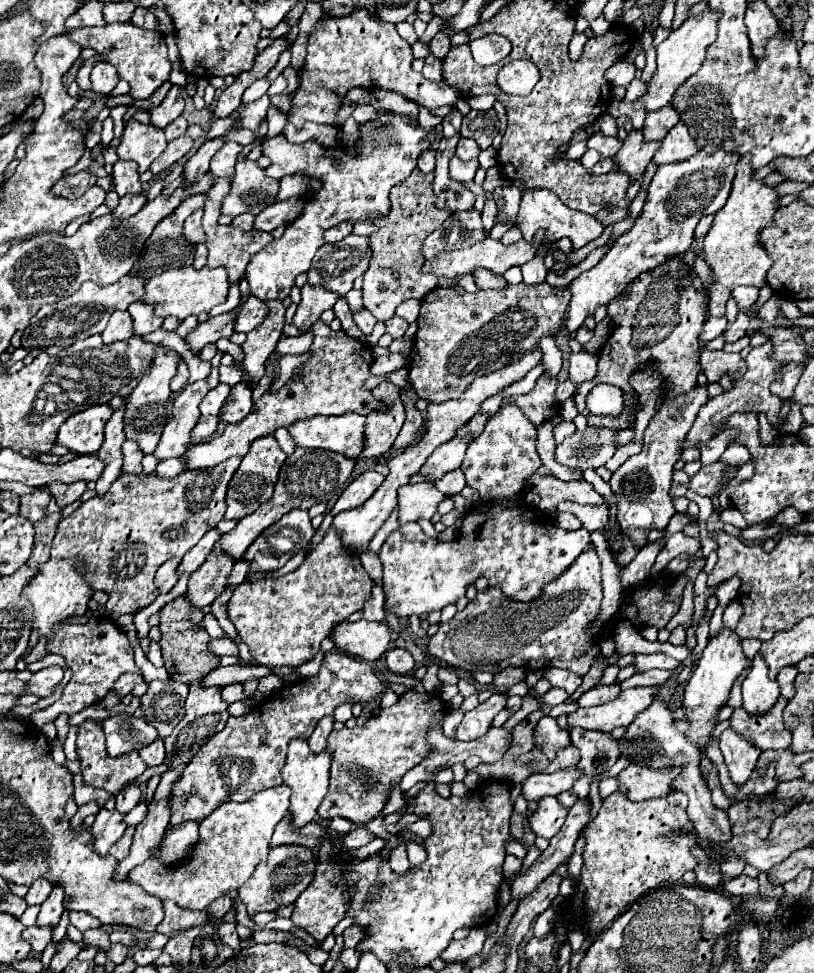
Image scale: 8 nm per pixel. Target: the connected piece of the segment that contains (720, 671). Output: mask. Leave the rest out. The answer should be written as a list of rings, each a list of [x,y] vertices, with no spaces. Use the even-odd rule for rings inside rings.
[[[722,629],[720,635],[710,637],[710,641],[702,653],[702,659],[698,661],[698,667],[686,685],[684,701],[682,701],[682,709],[690,723],[690,729],[686,731],[686,739],[692,745],[696,745],[700,751],[706,751],[706,747],[710,745],[718,713],[728,703],[730,689],[732,689],[736,677],[742,673],[744,665],[746,665],[746,655],[742,651],[740,637],[736,637],[734,631]]]

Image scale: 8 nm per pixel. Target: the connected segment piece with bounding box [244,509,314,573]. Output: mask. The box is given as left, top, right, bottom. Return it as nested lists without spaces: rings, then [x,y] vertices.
[[[292,509],[276,525],[270,525],[252,547],[246,549],[244,561],[250,563],[250,573],[264,573],[284,567],[284,563],[300,549],[308,547],[314,535],[308,511]]]

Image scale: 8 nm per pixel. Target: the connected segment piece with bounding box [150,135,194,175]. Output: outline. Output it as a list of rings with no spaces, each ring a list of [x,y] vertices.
[[[180,137],[180,139],[176,139],[176,141],[170,141],[168,143],[168,147],[164,149],[164,153],[150,165],[150,171],[154,173],[154,175],[158,175],[158,173],[164,173],[164,171],[168,171],[172,165],[176,165],[184,155],[188,155],[190,153],[190,149],[192,149],[192,139],[190,137]]]

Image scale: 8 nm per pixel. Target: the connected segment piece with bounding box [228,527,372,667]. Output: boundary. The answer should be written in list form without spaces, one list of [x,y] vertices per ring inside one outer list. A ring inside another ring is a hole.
[[[328,529],[320,543],[308,549],[304,563],[278,579],[256,579],[244,581],[236,587],[232,599],[228,601],[228,617],[234,623],[240,639],[250,647],[250,653],[258,665],[264,667],[298,667],[310,661],[318,651],[320,643],[330,635],[332,627],[344,621],[350,613],[360,611],[370,597],[372,579],[358,561],[350,553],[350,549],[342,543],[340,533],[336,529]]]

